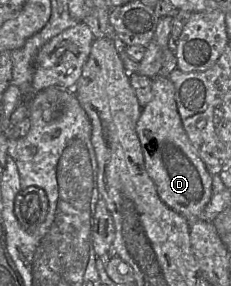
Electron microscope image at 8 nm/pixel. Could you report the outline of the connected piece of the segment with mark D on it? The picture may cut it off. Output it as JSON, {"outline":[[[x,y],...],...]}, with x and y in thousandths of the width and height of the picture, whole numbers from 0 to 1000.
{"outline":[[[732,269],[658,273],[658,343],[615,378],[589,458],[615,514],[628,587],[667,633],[693,696],[805,762],[818,790],[874,762],[918,685],[918,612],[848,535],[792,448]]]}

